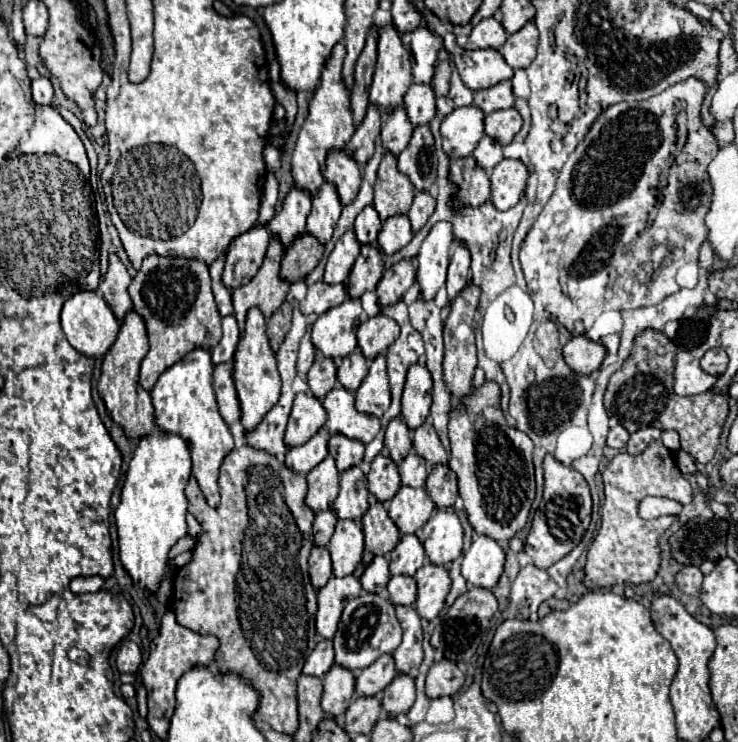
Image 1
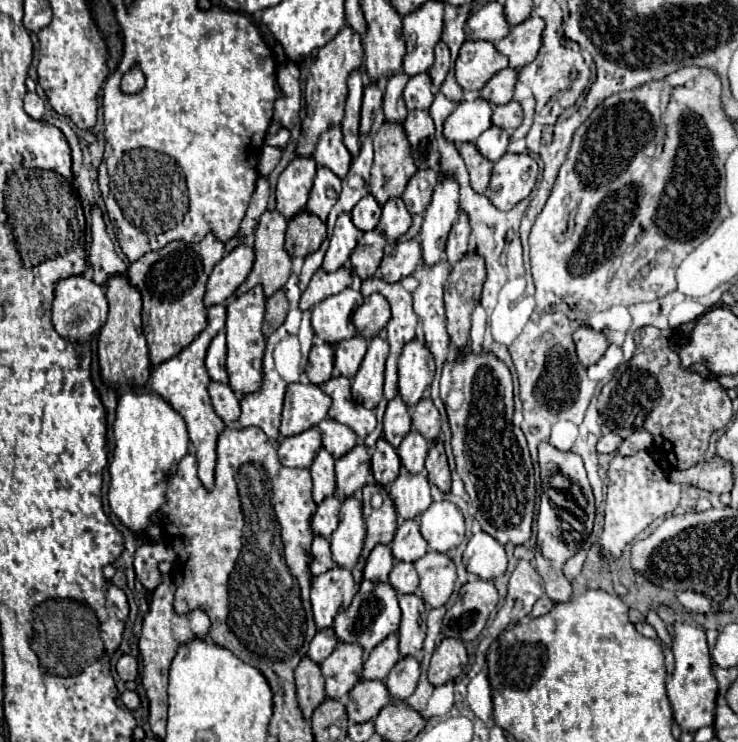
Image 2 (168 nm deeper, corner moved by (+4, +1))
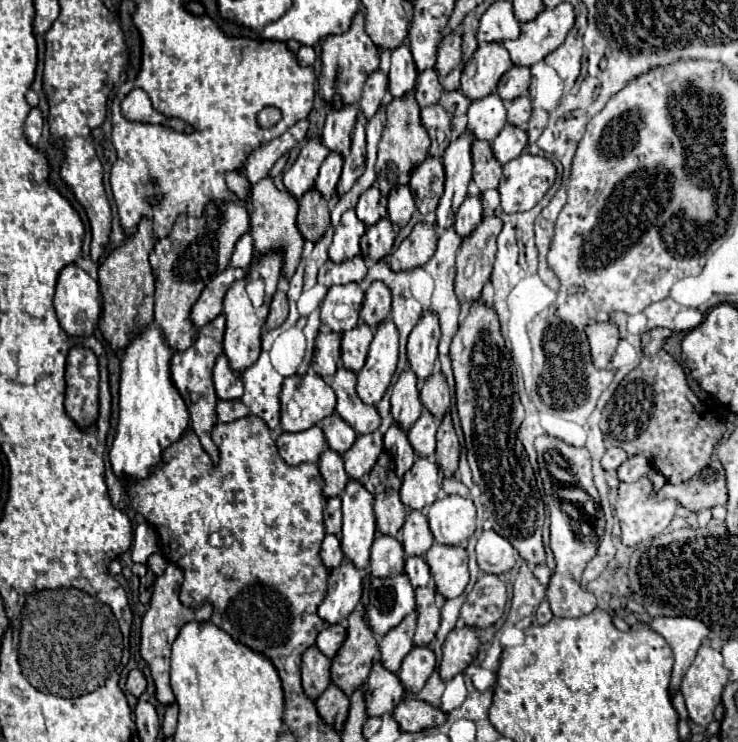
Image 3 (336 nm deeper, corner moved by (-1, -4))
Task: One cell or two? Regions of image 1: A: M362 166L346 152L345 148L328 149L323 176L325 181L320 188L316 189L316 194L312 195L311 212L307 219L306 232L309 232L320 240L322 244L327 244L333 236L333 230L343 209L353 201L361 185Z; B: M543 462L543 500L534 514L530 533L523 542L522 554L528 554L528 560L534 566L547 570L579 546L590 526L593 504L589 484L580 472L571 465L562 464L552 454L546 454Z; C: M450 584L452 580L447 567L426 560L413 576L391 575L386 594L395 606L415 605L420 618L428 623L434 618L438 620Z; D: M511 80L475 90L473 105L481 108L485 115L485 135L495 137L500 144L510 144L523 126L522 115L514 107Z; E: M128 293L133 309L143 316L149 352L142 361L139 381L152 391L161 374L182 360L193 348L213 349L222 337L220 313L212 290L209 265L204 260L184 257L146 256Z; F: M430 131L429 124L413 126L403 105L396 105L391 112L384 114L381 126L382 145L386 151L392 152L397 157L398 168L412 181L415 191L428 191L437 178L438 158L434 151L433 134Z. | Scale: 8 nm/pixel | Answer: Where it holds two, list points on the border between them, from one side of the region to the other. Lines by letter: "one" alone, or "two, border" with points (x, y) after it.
A: two, border (325, 181), (329, 181), (334, 186), (343, 204)
B: one
C: two, border (413, 576), (416, 583), (415, 604)
D: two, border (513, 107), (496, 109), (485, 115)
E: one
F: two, border (415, 126), (407, 144), (397, 156)

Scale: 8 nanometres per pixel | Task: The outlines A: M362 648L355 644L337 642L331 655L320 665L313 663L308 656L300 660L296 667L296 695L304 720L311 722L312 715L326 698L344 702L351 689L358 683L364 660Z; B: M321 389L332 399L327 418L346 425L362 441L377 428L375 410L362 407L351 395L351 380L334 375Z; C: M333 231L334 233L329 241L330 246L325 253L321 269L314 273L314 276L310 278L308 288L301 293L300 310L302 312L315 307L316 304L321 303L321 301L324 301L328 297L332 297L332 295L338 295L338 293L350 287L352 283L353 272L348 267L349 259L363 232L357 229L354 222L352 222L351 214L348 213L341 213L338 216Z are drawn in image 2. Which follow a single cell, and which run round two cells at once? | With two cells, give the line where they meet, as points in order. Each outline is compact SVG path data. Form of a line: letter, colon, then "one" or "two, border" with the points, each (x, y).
A: two, border (319, 665), (324, 680), (324, 692), (327, 697)
B: one
C: two, border (347, 266), (342, 266), (334, 271), (321, 269)

